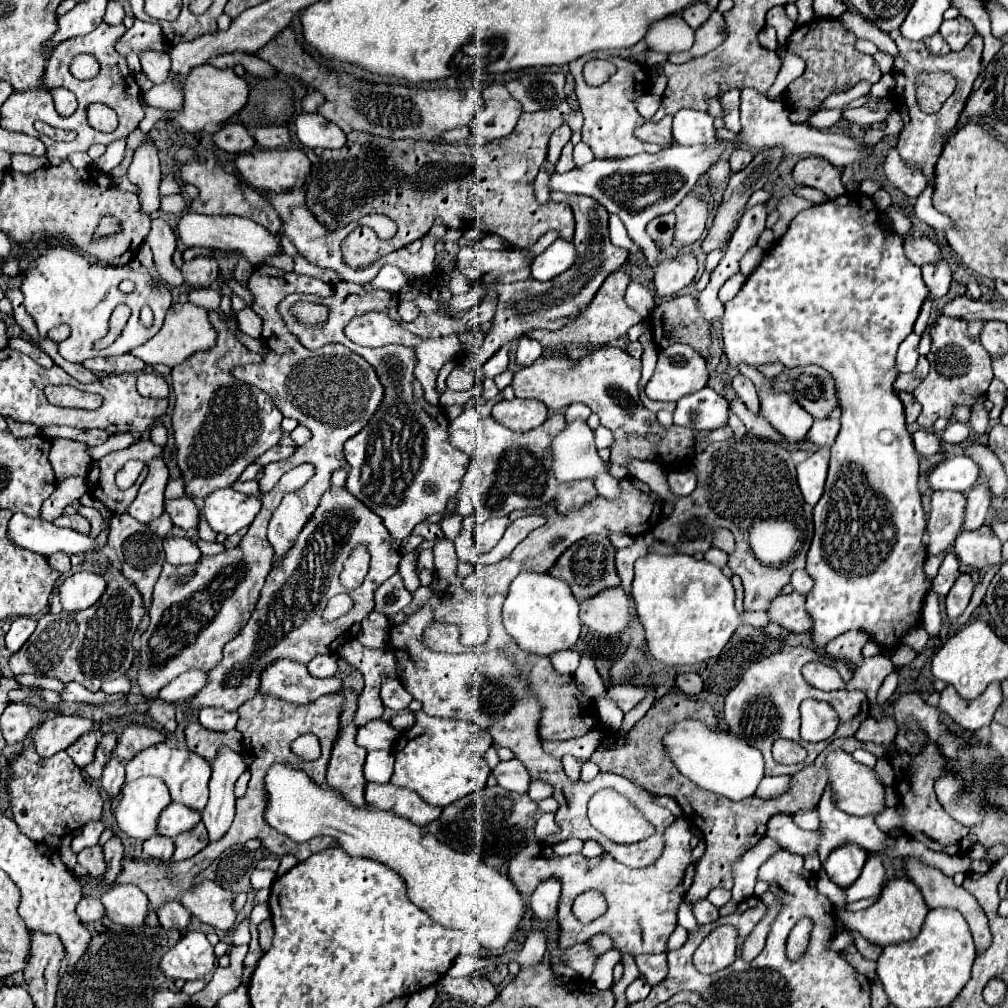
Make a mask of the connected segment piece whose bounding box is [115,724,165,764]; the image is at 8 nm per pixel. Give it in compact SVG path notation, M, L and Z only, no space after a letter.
M131 724L131 726L127 726L123 730L123 734L119 738L119 744L115 748L115 754L125 764L133 756L137 756L141 750L157 746L161 742L165 742L165 734L163 732L157 732L153 728L145 728L145 726L139 726L139 724Z

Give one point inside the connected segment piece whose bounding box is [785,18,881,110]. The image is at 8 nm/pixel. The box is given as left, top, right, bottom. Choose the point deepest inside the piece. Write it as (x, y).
(828, 48)

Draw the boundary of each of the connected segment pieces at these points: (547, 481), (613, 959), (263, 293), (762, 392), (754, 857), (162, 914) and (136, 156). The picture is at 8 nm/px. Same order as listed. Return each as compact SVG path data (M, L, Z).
M553 414L543 422L543 426L537 426L529 432L513 432L507 430L503 424L499 424L493 416L483 420L483 434L485 434L485 446L481 452L481 470L483 470L483 500L481 506L475 510L473 516L463 520L461 534L453 540L457 558L461 562L471 564L495 564L507 554L481 554L475 548L473 542L473 528L477 522L485 522L491 516L507 516L511 510L523 510L523 508L539 508L545 502L553 500L557 502L557 512L567 514L571 510L581 510L587 502L591 502L597 496L597 490L593 486L593 480L577 480L561 484L551 470L551 440L559 434L559 430L565 428L563 414Z
M613 948L605 954L599 956L599 962L595 964L595 970L591 974L591 982L599 988L599 990L611 990L613 988L613 966L621 960L621 950Z
M259 266L251 274L247 288L255 296L253 310L263 318L261 340L273 350L273 354L269 354L261 366L241 366L241 368L235 368L233 374L235 378L255 384L267 394L271 394L271 398L275 400L283 416L295 418L299 424L307 426L313 432L311 440L299 446L299 450L291 458L265 466L265 476L259 480L259 496L267 494L287 470L299 464L309 462L317 468L315 478L303 490L287 494L271 518L269 542L275 550L273 554L273 568L275 568L285 558L285 554L291 550L299 532L303 530L303 526L309 522L309 518L317 510L321 496L331 488L331 482L329 482L331 474L339 468L347 468L347 460L343 456L343 444L367 426L367 422L373 418L373 414L381 406L385 388L377 372L373 370L373 366L367 364L359 354L351 352L349 348L341 344L329 344L319 350L307 350L299 342L299 338L289 332L283 316L279 314L277 306L285 296L317 294L321 298L327 298L335 294L335 288L331 284L311 278L311 276L285 272L273 266Z
M739 366L739 372L749 376L757 388L759 394L759 414L775 428L779 430L789 442L797 442L801 440L807 430L813 424L813 416L807 414L807 410L803 410L803 406L799 406L799 402L795 402L795 398L791 398L791 394L787 392L777 392L771 382L753 366Z
M763 838L757 846L747 850L747 854L743 854L743 858L739 858L739 862L735 862L735 866L733 866L733 878L735 878L733 900L737 904L749 896L753 896L753 886L755 886L753 882L757 880L757 868L765 860L769 860L777 850L781 850L777 840Z
M167 902L167 906L163 906L157 916L165 930L181 930L183 932L191 922L189 910L185 910L179 902Z
M145 134L145 142L133 152L131 166L127 170L129 180L139 188L139 200L141 210L145 214L151 214L159 208L159 182L161 182L161 170L159 170L159 158L157 158L157 146Z

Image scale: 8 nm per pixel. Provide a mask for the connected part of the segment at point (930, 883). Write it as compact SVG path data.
M905 862L905 868L907 868L907 874L909 878L917 884L917 888L921 890L923 898L925 898L925 904L929 908L955 908L963 914L963 918L967 920L969 928L971 928L971 934L975 938L975 946L977 946L977 952L985 952L989 946L991 946L991 930L989 930L989 920L987 916L983 914L983 908L979 906L979 902L961 886L955 886L953 884L953 878L945 876L945 874L939 874L935 868L929 868L929 866L919 866L919 862Z

